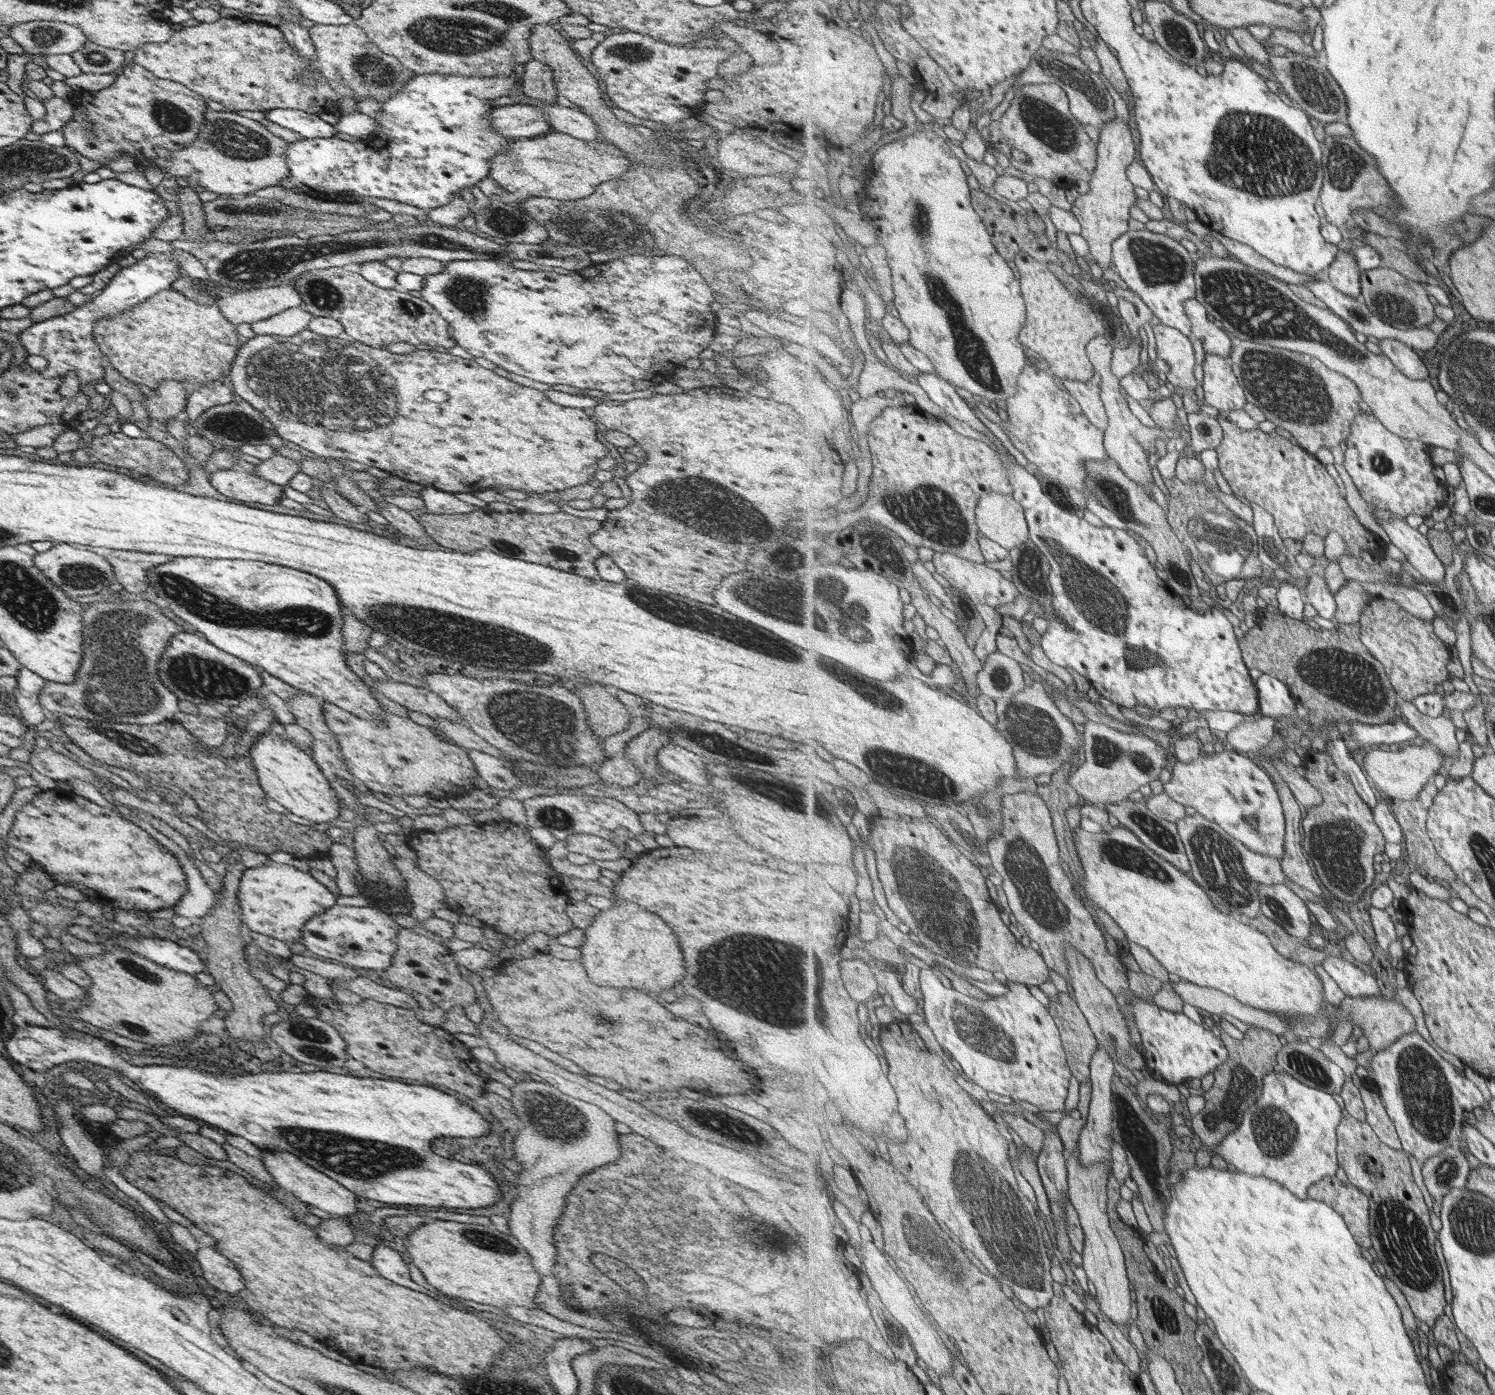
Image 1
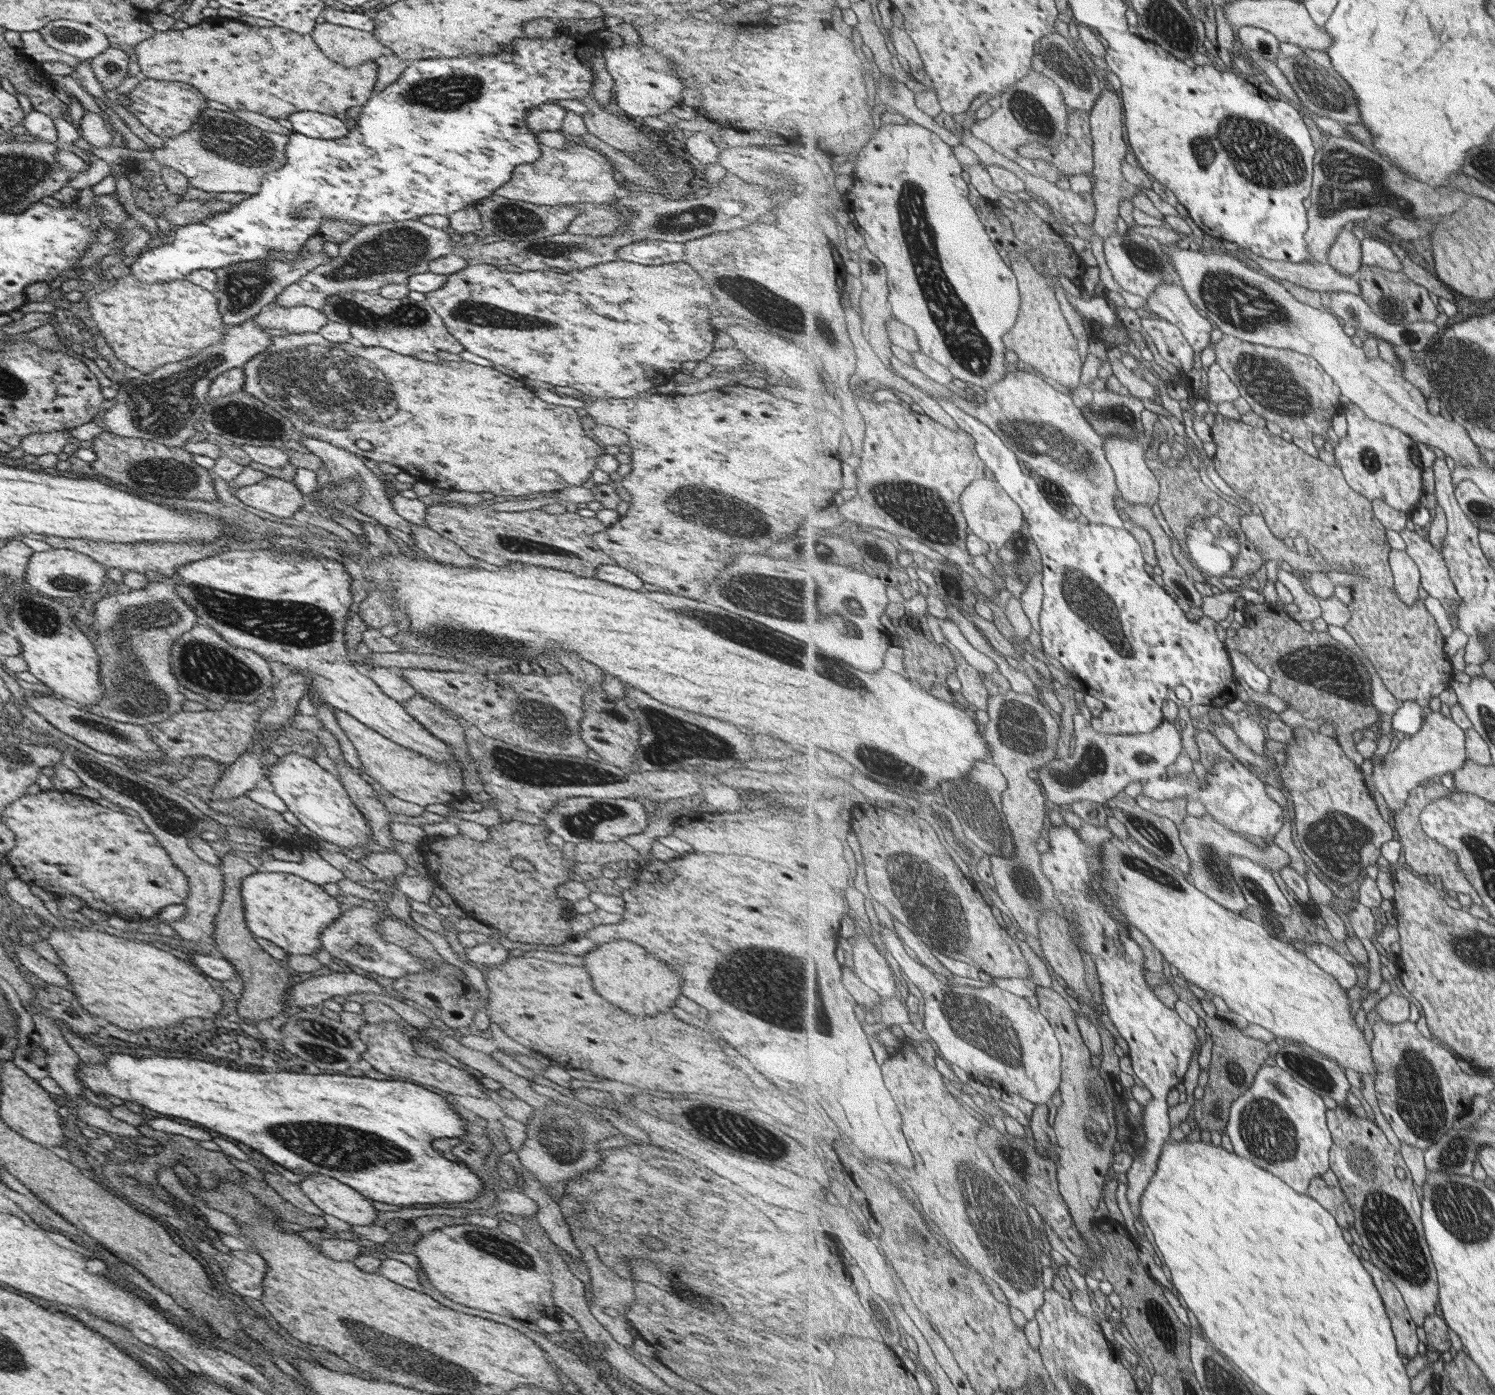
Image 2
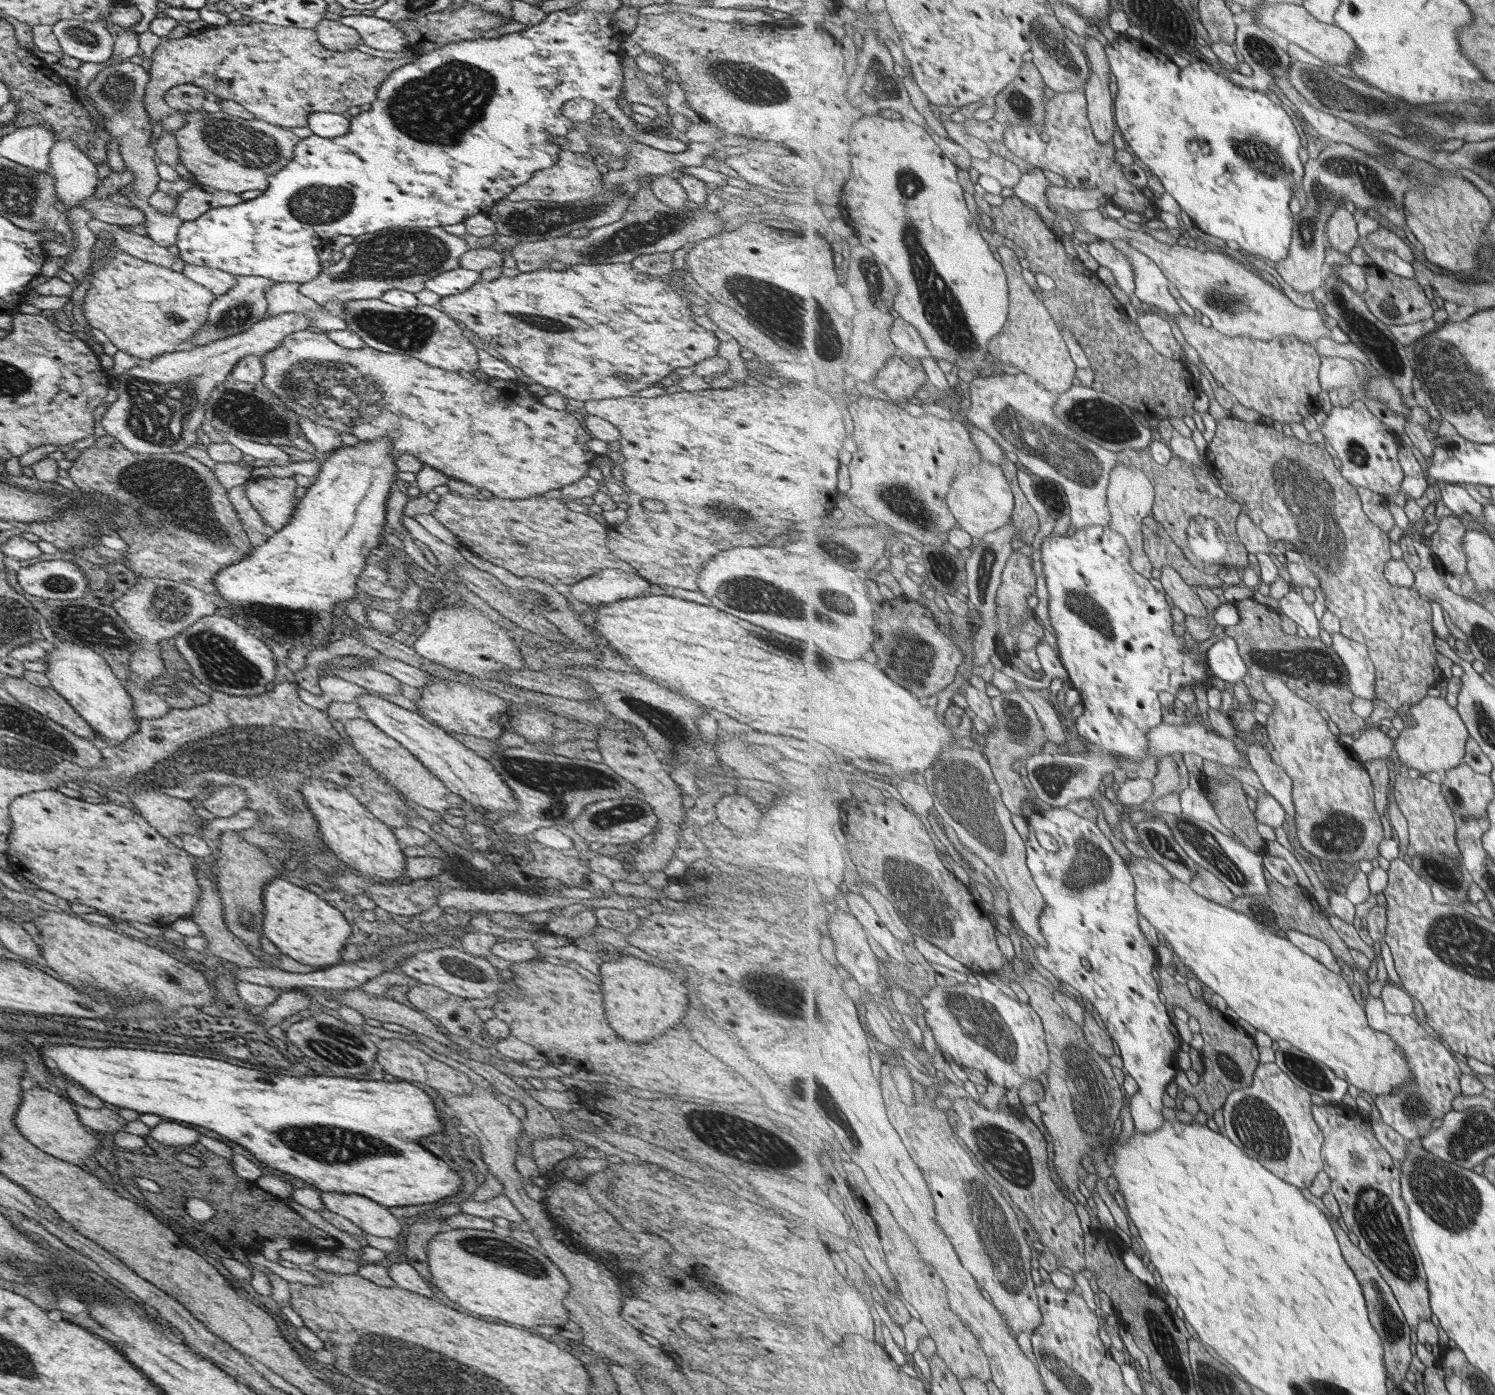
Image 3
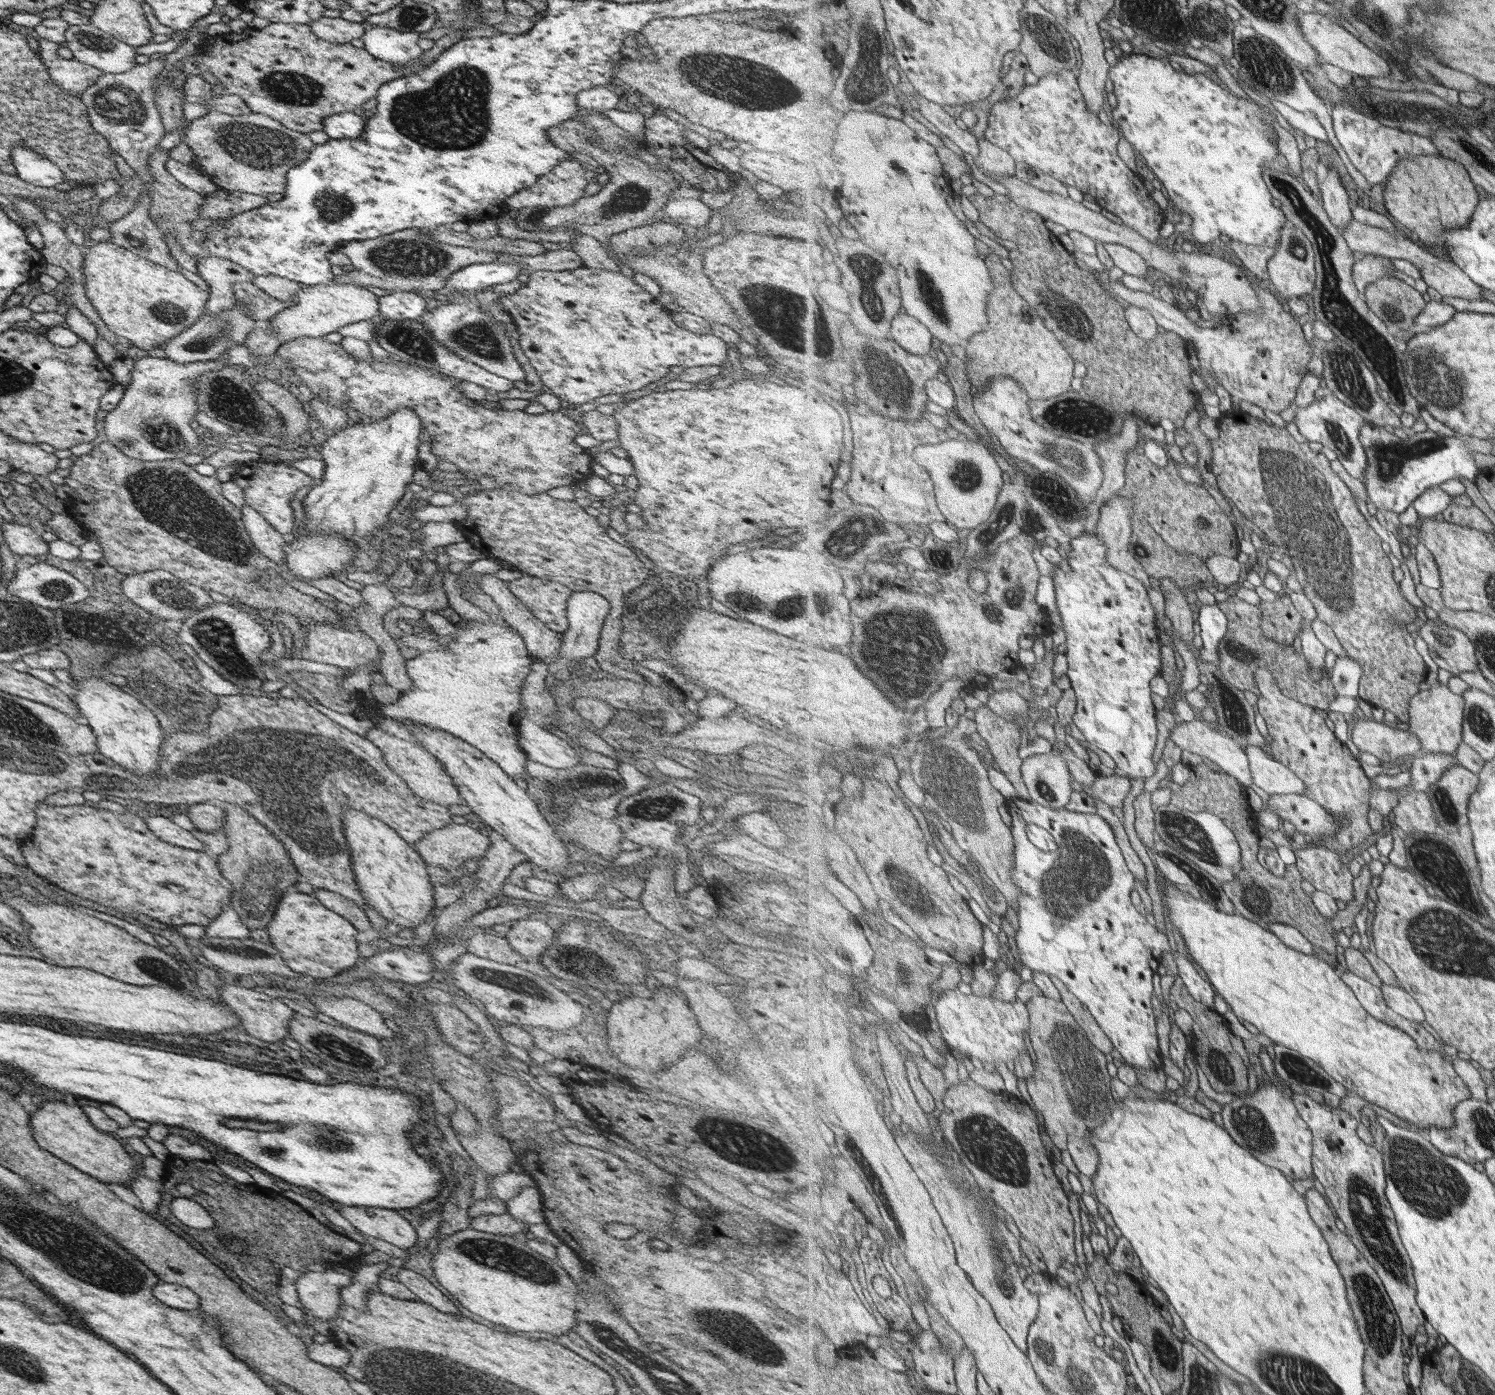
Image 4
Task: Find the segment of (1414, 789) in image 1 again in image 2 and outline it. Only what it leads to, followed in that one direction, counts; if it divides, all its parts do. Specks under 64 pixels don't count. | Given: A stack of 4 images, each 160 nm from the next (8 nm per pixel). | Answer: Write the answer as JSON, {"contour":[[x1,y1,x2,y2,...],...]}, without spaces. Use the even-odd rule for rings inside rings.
{"contour":[[1427,711,1422,729,1417,734,1409,735,1401,740,1397,748,1392,752,1388,752,1384,756,1383,762,1375,763,1378,766,1374,766,1373,768,1371,776,1372,788,1384,797,1389,806,1390,813,1402,809,1414,788,1429,780,1435,780,1443,776,1443,774,1447,774,1448,772,1454,773,1456,770,1463,768,1463,765,1468,760,1467,742,1465,740,1467,740,1465,731,1458,724,1455,724,1451,718,1447,718,1440,711]]}

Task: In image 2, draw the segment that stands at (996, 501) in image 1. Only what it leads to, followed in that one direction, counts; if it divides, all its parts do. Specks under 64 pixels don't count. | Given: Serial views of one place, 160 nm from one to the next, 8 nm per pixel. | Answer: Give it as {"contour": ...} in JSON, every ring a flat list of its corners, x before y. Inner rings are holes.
{"contour":[[979,478,964,490,961,495,961,512,967,520,970,533,979,536,997,548,1003,548,1012,540,1012,537,1024,528,1025,521,1021,507,1003,490,995,479]]}

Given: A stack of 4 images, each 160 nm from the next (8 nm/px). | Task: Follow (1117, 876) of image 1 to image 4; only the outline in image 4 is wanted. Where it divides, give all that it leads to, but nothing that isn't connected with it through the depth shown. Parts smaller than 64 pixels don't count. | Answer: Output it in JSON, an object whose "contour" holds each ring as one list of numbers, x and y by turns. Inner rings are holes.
{"contour":[[1173,882,1166,887,1161,887,1161,889,1168,901,1167,912,1169,912,1168,917,1172,922,1172,926,1182,935,1188,952,1202,967,1211,985,1214,986,1218,994,1227,1002,1228,1007,1240,1019,1255,1025,1262,1034,1273,1040,1275,1044,1281,1044,1281,1046,1296,1050,1302,1056,1318,1062,1333,1078,1344,1084,1350,1092,1360,1094,1365,1100,1386,1109,1399,1118,1406,1120,1410,1125,1416,1126,1416,1128,1429,1131,1430,1128,1453,1128,1453,1126,1457,1126,1457,1121,1454,1117,1456,1106,1464,1100,1471,1099,1472,1094,1464,1078,1456,1071,1454,1063,1449,1062,1436,1050,1422,1050,1416,1040,1403,1029,1391,1026,1382,1020,1377,1020,1367,1010,1364,1010,1362,1002,1356,997,1355,992,1344,982,1341,975,1335,972,1335,968,1330,962,1319,960,1313,954,1305,954,1287,946,1273,931,1266,930,1255,921,1249,920,1240,914,1225,914,1213,902,1205,902,1205,900,1196,898,1192,891,1184,891,1184,887,1173,884]]}

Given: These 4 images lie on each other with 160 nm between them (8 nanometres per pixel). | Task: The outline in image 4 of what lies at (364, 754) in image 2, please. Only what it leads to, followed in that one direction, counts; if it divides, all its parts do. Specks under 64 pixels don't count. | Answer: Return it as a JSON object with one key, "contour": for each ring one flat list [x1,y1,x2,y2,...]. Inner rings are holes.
{"contour":[[374,726,367,730,364,739,374,744,381,751,383,762,407,785,407,788,413,794,419,796,419,798,447,807,451,806,451,804,464,804,463,799,457,792,449,775,444,771,442,764,420,746,388,734,379,726]]}

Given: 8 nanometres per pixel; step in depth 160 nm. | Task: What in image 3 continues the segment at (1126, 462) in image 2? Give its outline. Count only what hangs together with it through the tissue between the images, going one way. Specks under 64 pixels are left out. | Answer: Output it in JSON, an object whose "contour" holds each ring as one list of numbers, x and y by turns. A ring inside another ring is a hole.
{"contour":[[1118,463,1114,466,1110,474,1110,484,1108,485,1107,508,1110,512,1111,522,1109,526,1128,540,1132,548,1132,564,1145,578,1153,578,1153,566,1149,562,1147,552,1143,548,1143,532,1141,532,1141,522,1147,518,1153,510,1155,502,1155,488,1147,474,1135,466]]}

